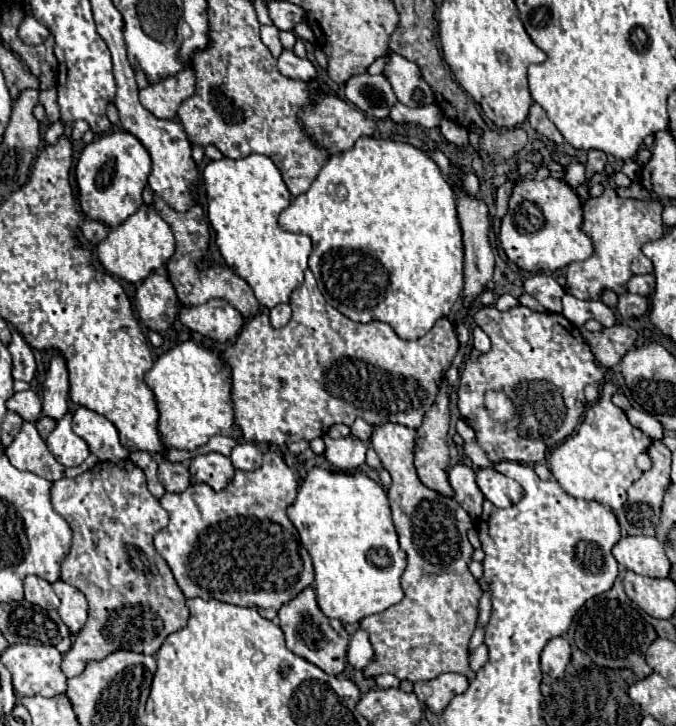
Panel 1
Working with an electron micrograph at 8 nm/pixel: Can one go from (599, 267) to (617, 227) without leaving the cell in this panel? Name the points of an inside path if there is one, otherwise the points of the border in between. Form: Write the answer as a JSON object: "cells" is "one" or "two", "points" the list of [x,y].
{"cells":"one","points":[[599,272],[607,276],[605,260]]}

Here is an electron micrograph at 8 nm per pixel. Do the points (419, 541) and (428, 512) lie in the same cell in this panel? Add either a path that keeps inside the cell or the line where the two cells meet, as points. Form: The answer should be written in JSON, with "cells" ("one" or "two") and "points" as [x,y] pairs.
{"cells":"one","points":[[427,528]]}

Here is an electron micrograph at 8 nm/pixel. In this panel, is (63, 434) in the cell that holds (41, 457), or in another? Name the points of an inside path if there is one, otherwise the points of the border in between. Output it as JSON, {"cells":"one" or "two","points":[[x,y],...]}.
{"cells":"two","points":[[46,441],[55,460],[65,467],[80,466],[87,461],[90,453]]}

